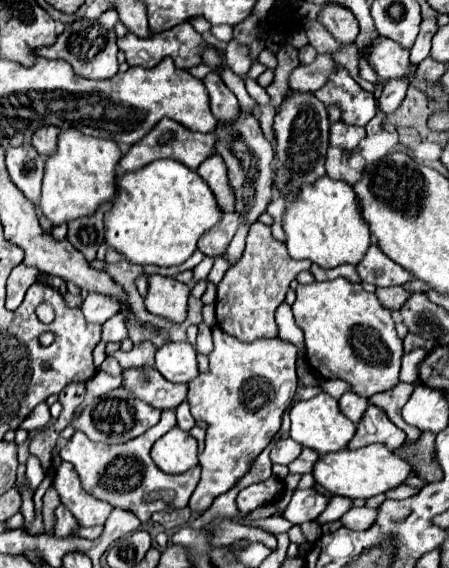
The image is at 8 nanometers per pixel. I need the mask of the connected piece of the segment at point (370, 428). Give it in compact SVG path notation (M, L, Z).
M368 406L368 410L364 412L362 420L356 426L354 438L348 442L348 448L356 450L356 448L368 446L372 442L380 442L380 444L386 444L388 448L396 450L396 448L400 448L400 444L404 444L404 440L406 440L404 430L394 426L382 408Z

